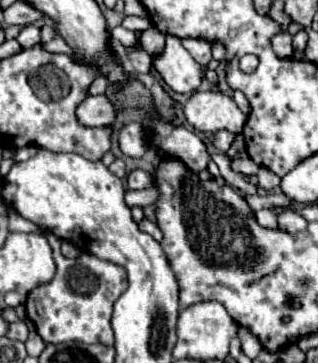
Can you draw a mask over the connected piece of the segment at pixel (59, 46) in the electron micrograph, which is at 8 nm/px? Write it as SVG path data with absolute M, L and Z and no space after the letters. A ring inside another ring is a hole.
M52 38L50 42L40 42L40 46L48 52L62 52L62 54L74 54L74 50L62 40L62 38Z

